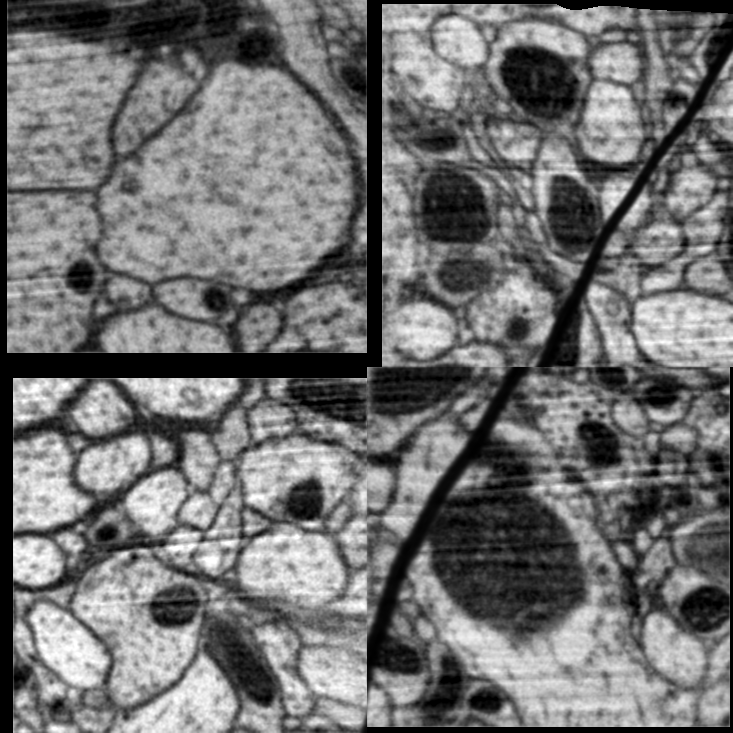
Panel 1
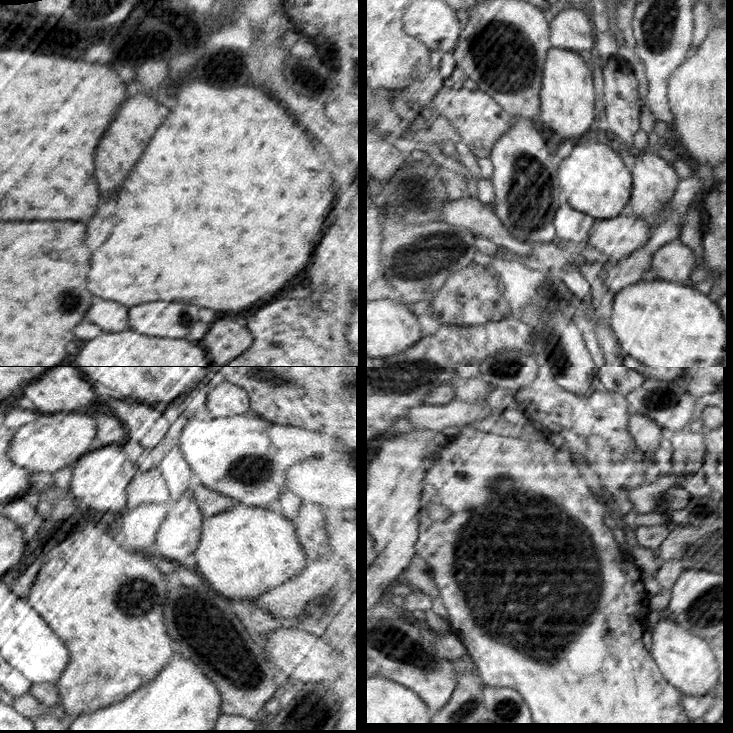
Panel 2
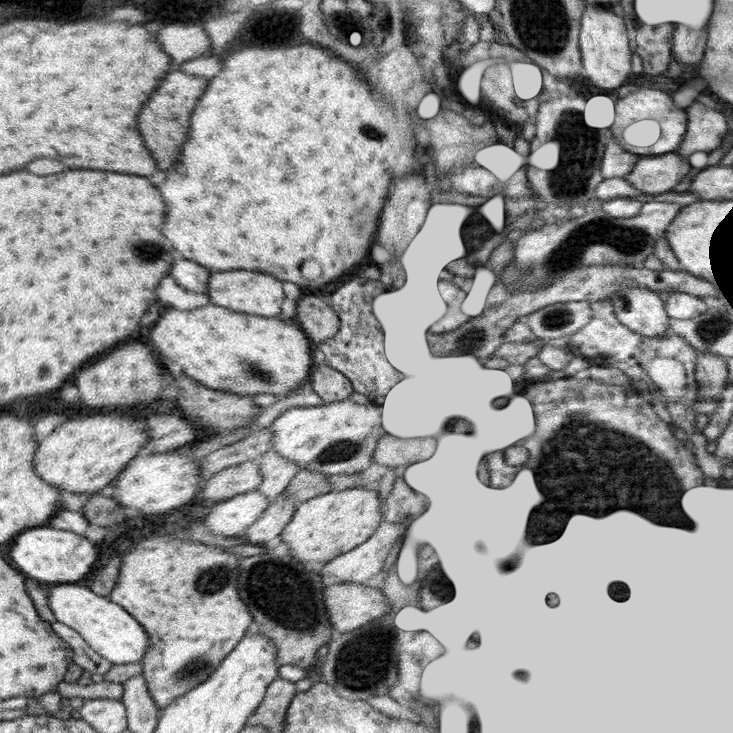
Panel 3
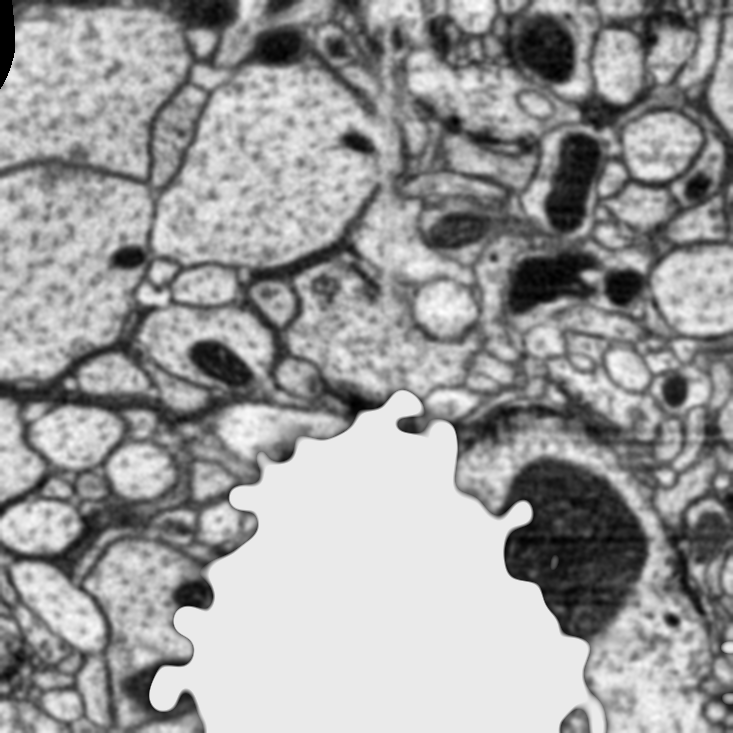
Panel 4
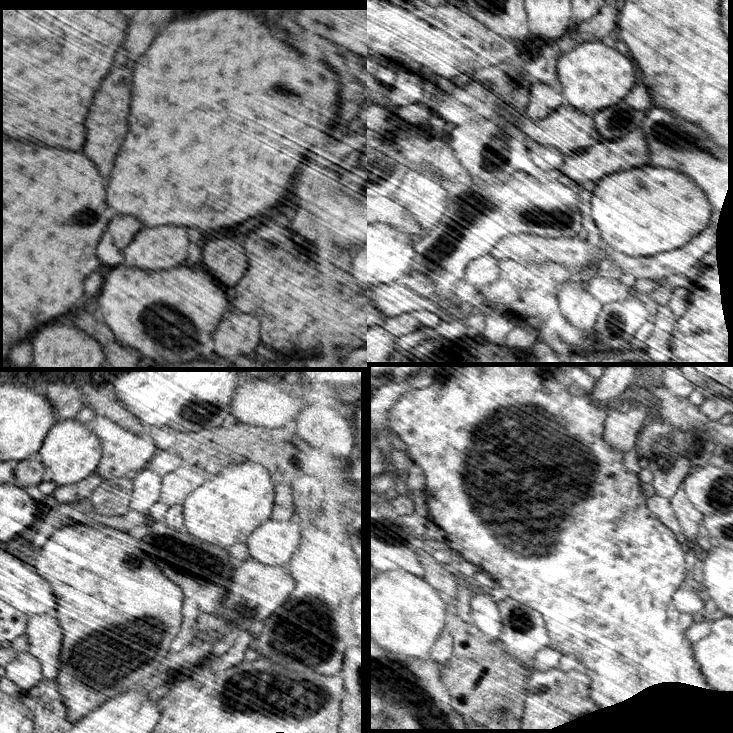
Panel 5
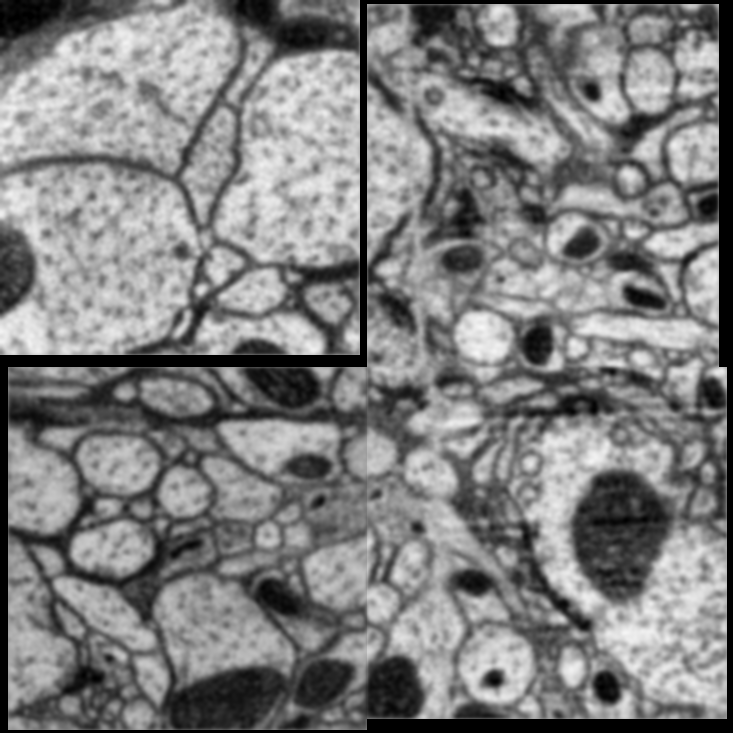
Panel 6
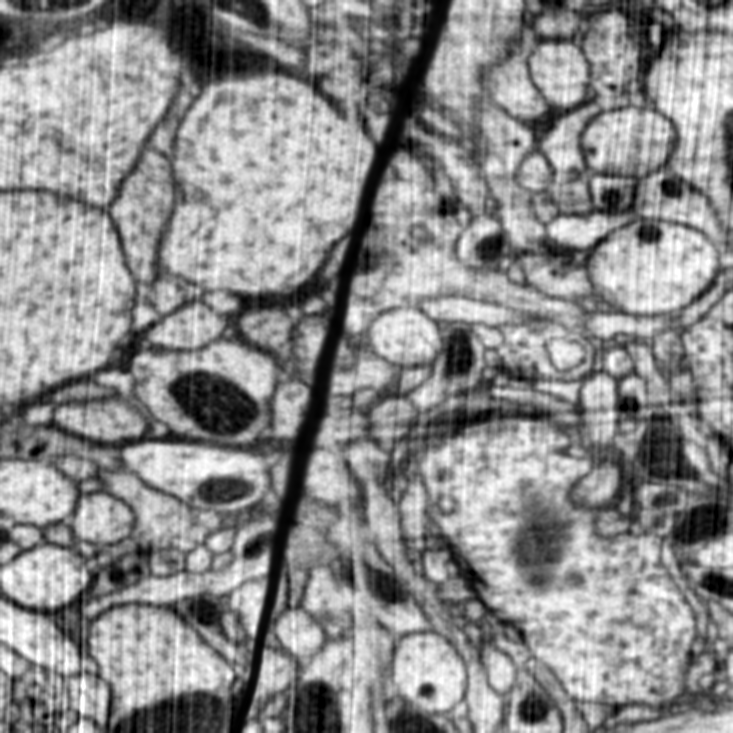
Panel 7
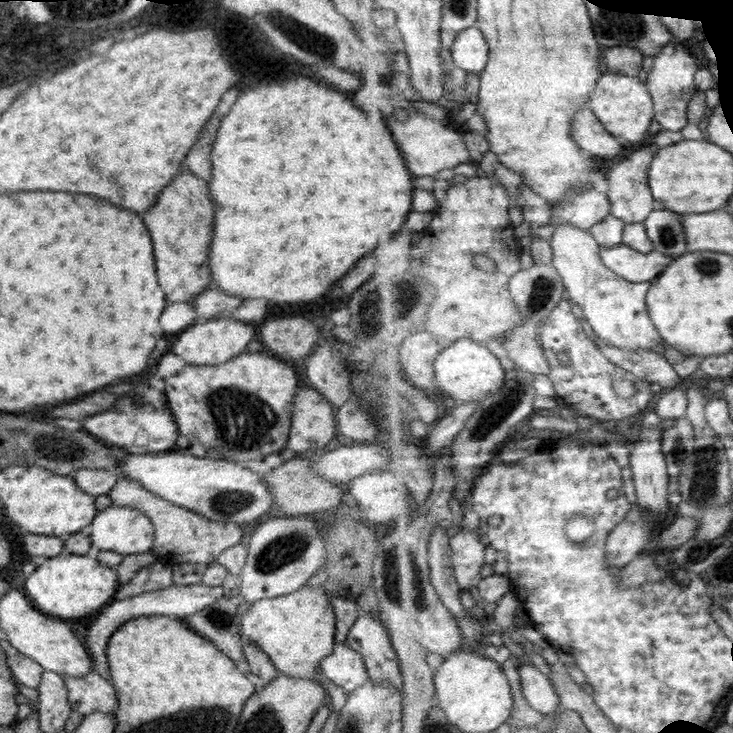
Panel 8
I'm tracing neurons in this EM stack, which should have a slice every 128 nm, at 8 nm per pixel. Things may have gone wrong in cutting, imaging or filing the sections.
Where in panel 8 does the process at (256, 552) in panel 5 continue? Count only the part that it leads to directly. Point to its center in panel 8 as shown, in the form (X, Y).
(345, 667)

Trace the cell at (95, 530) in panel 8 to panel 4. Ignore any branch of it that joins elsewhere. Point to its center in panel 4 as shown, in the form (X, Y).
(141, 470)

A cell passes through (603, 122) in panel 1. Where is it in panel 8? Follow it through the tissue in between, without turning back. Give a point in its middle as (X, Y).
(625, 102)

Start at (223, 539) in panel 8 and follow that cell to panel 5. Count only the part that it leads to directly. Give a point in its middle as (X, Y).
(124, 455)

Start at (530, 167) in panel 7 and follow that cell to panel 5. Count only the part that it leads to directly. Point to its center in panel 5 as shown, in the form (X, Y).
(545, 100)

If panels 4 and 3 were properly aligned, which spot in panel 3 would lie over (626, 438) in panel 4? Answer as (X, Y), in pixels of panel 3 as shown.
(661, 398)

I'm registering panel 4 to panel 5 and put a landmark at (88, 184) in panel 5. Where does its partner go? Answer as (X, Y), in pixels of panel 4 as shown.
(143, 215)

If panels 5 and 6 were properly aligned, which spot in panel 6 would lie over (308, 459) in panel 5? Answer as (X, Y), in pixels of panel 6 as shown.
(420, 510)

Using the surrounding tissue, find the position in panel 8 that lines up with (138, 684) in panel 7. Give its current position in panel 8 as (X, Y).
(150, 693)

